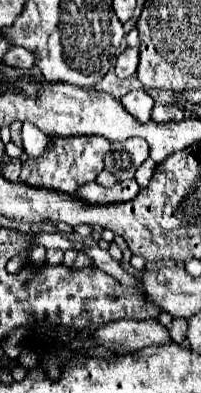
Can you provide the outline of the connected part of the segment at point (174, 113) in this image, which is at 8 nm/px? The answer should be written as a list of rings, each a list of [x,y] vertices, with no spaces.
[[[156,105],[152,109],[152,119],[158,123],[168,123],[168,121],[182,121],[184,113],[176,105]]]

